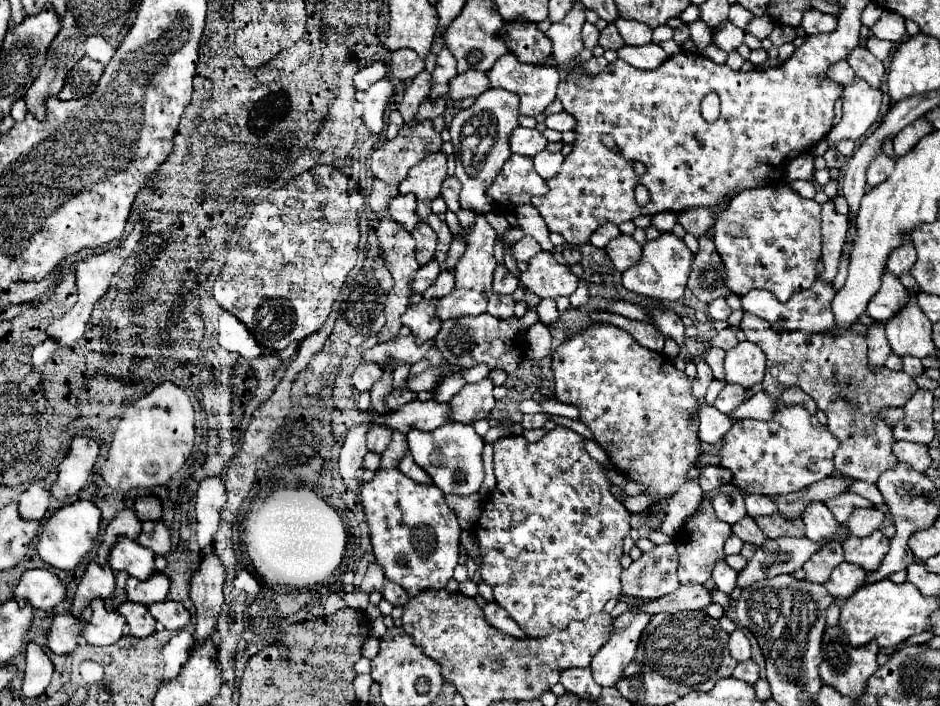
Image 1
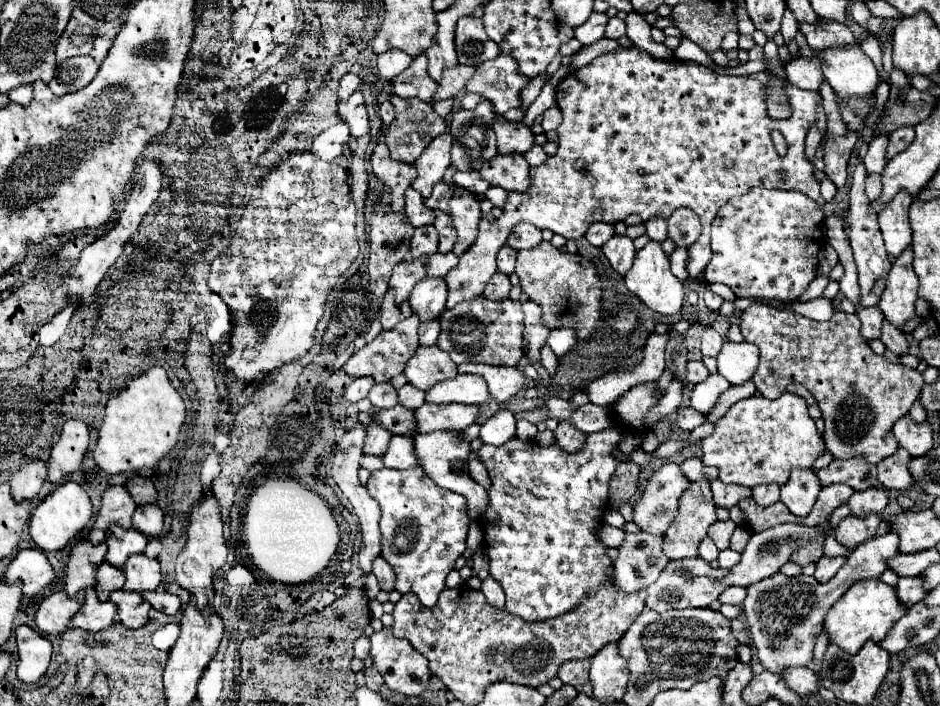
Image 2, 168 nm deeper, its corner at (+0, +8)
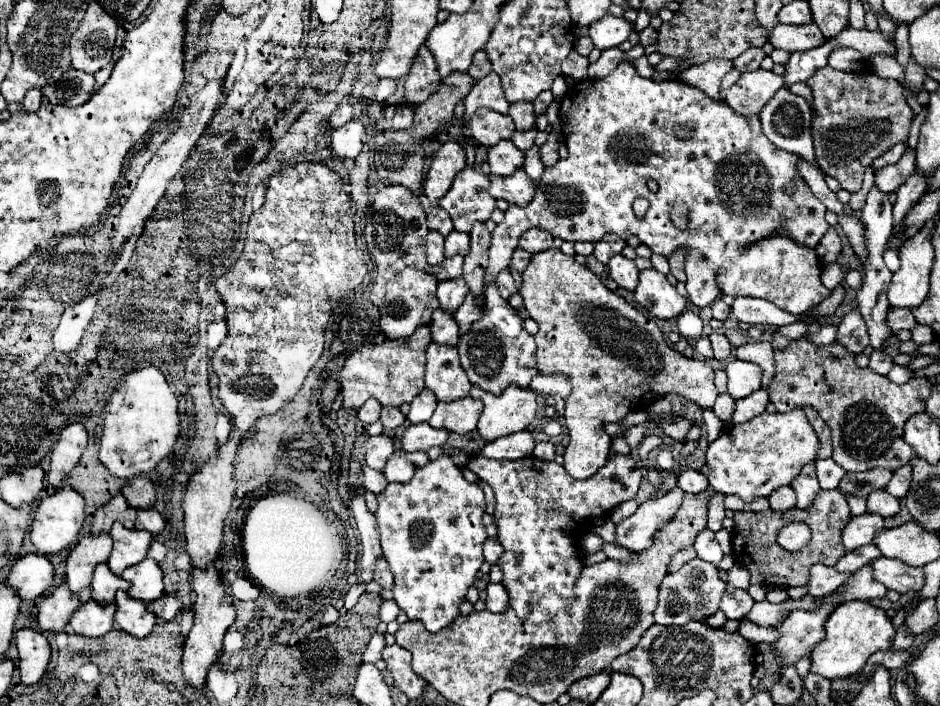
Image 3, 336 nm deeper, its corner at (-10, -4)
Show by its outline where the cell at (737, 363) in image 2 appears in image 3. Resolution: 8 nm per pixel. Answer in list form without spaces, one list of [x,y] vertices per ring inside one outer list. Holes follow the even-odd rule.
[[[732,360],[726,366],[726,374],[728,374],[728,394],[738,400],[738,398],[746,398],[748,394],[756,392],[762,388],[762,368],[754,362],[746,362],[746,360]]]

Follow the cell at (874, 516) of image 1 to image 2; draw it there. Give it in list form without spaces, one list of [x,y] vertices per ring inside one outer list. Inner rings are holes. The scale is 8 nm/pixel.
[[[868,488],[862,492],[854,492],[848,500],[852,514],[864,516],[868,512],[882,512],[888,504],[888,490],[886,488]]]

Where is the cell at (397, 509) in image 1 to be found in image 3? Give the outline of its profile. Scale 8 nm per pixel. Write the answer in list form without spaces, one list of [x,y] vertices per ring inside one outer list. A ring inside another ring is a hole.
[[[437,458],[436,460],[429,461],[424,468],[418,470],[418,474],[406,482],[406,484],[388,484],[386,490],[382,494],[378,494],[378,510],[376,510],[376,518],[378,518],[378,530],[380,530],[380,544],[382,544],[382,552],[384,552],[384,558],[388,560],[390,564],[390,570],[394,572],[394,600],[396,604],[406,612],[406,616],[410,620],[420,620],[424,624],[424,628],[428,632],[438,632],[442,630],[446,624],[450,624],[454,620],[454,616],[458,616],[458,606],[460,602],[466,598],[466,592],[468,588],[474,584],[476,580],[476,574],[484,562],[484,556],[482,556],[482,544],[484,540],[488,538],[486,536],[486,530],[484,530],[484,524],[482,524],[482,514],[486,510],[486,504],[484,504],[484,492],[478,484],[472,484],[468,482],[464,476],[462,476],[462,470],[450,460],[450,458]]]

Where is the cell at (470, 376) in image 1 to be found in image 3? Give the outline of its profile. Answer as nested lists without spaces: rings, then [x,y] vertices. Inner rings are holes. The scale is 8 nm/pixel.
[[[430,344],[426,350],[426,388],[442,402],[468,396],[472,384],[460,366],[454,346]]]

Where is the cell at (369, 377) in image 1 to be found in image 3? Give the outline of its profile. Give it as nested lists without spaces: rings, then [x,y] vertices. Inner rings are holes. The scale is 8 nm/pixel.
[[[370,398],[370,400],[366,400],[366,404],[358,410],[358,418],[360,418],[364,424],[372,424],[372,422],[376,422],[376,420],[380,418],[380,410],[382,410],[382,406],[378,404],[378,400],[376,400],[376,398]]]

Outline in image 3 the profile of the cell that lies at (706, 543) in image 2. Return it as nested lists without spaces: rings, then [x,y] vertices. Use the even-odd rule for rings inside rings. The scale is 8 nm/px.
[[[712,530],[700,532],[700,534],[698,534],[698,540],[694,542],[694,548],[696,548],[698,558],[702,558],[702,560],[706,560],[706,562],[710,562],[710,564],[716,564],[716,566],[718,566],[718,562],[720,562],[722,556],[724,556],[724,552],[722,552],[720,544],[716,542]]]

